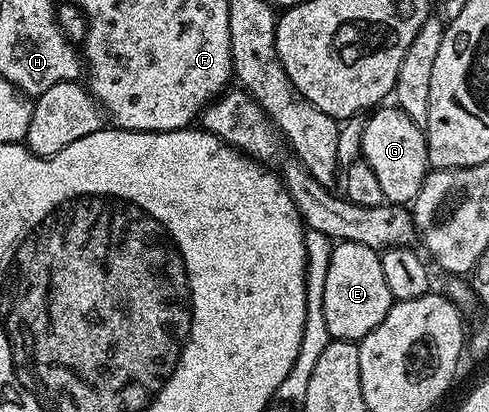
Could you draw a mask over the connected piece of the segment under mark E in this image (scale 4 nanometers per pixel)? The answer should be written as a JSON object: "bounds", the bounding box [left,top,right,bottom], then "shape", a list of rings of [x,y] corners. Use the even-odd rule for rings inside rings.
{"bounds":[324,240,395,342],"shape":[[[342,240],[334,243],[331,254],[331,266],[327,266],[327,283],[324,290],[324,314],[327,321],[327,330],[335,340],[351,340],[360,342],[391,310],[395,303],[391,290],[387,290],[387,278],[383,278],[381,252],[371,246],[363,246],[359,242]]]}

